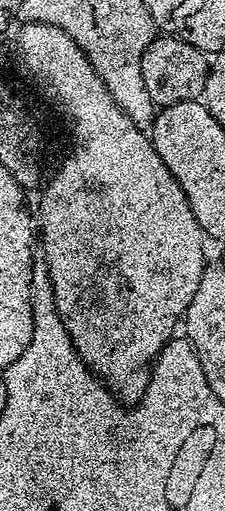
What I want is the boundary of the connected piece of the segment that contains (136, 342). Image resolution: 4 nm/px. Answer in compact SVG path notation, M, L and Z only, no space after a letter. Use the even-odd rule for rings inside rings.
M34 20L32 23L25 23L22 27L21 34L17 37L17 45L21 48L21 61L25 64L26 71L33 76L34 83L49 96L50 103L65 116L65 121L69 124L69 133L73 136L69 158L62 163L61 170L50 179L49 186L47 181L44 188L40 190L42 193L41 217L39 213L39 249L40 252L41 249L45 252L42 253L43 260L47 263L51 287L55 295L55 307L79 359L83 359L85 366L113 390L118 401L136 403L145 393L151 372L150 366L174 336L173 328L176 325L178 328L179 319L184 318L188 305L195 296L196 288L199 287L200 279L207 268L207 261L205 261L207 238L187 203L187 195L181 190L171 171L167 171L163 159L159 159L152 140L116 105L111 91L107 91L103 79L95 72L87 55L75 43L75 39L71 39L71 35L67 35L67 31L59 27Z

